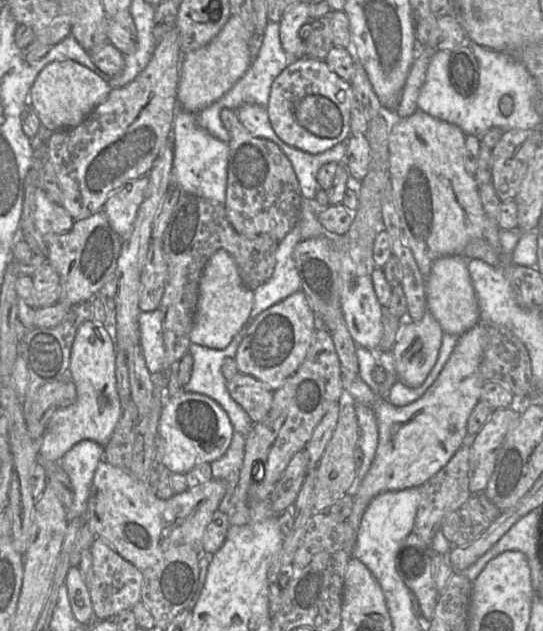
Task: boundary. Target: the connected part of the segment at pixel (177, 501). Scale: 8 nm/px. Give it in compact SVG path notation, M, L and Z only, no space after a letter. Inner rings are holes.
M102 458L96 468L87 503L87 522L96 534L107 541L125 560L141 572L161 560L164 553L173 547L190 544L198 554L202 549L202 540L208 524L225 496L225 483L212 479L207 483L175 494L162 500L143 482L134 478L127 469L119 468Z

